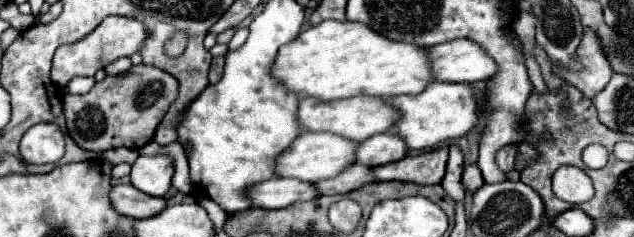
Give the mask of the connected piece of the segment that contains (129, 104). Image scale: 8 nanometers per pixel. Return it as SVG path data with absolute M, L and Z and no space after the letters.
M137 65L123 75L107 75L85 95L65 95L67 131L73 141L87 151L107 151L115 147L141 149L153 139L157 125L177 95L179 81L171 73L151 65Z

